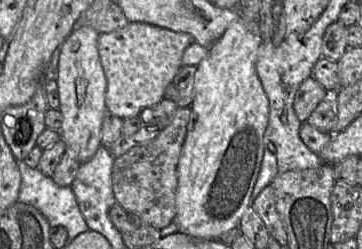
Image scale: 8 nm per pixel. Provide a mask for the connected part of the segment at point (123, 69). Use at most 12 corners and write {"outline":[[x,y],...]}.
{"outline":[[145,22],[100,33],[106,107],[164,98],[191,34]]}

